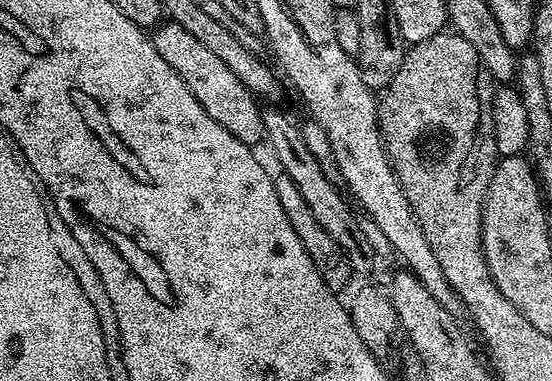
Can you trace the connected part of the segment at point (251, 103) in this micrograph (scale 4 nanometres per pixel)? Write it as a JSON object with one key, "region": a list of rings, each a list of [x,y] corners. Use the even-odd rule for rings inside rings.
{"region":[[[173,22],[159,23],[153,29],[152,39],[156,54],[160,54],[160,58],[164,58],[164,62],[168,62],[172,70],[176,70],[176,74],[180,74],[184,86],[192,90],[196,102],[200,102],[200,106],[204,106],[204,110],[208,110],[210,117],[216,118],[216,122],[220,122],[220,126],[224,126],[228,134],[251,146],[263,143],[264,129],[259,101],[244,82],[240,82],[232,70],[224,66],[224,62],[216,58],[193,34],[188,34],[184,26]]]}

